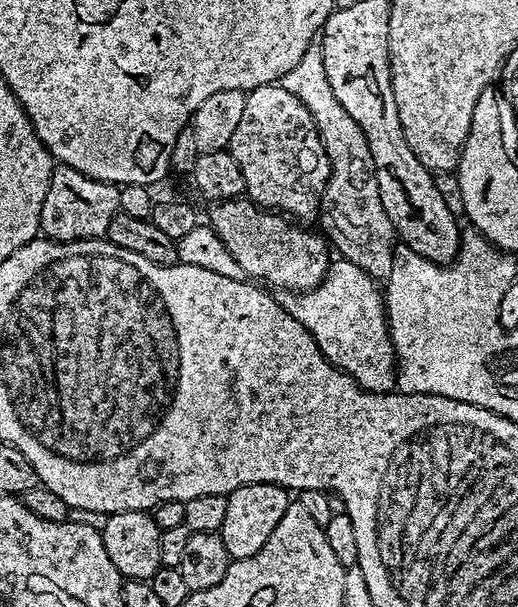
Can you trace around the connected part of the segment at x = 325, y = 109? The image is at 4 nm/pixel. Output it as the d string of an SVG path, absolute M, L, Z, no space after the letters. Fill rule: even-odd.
M313 42L306 54L302 54L298 66L294 66L294 70L290 70L290 74L286 74L279 83L286 90L290 90L290 94L294 94L294 98L298 98L298 102L302 102L306 110L310 110L333 172L340 172L340 168L344 168L344 152L370 152L366 134L358 126L358 122L354 122L354 118L350 118L350 114L342 110L342 102L334 98L330 78L326 78L323 43Z

